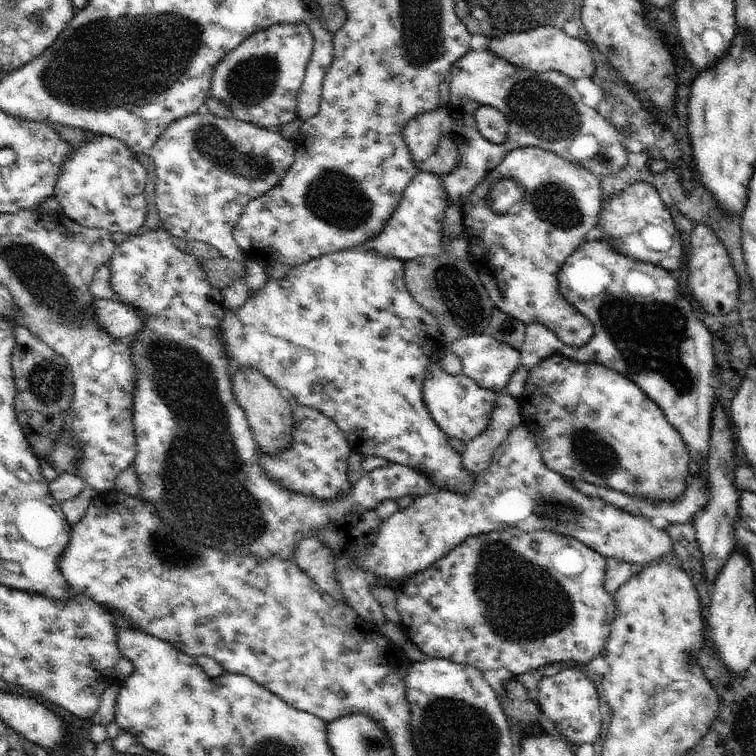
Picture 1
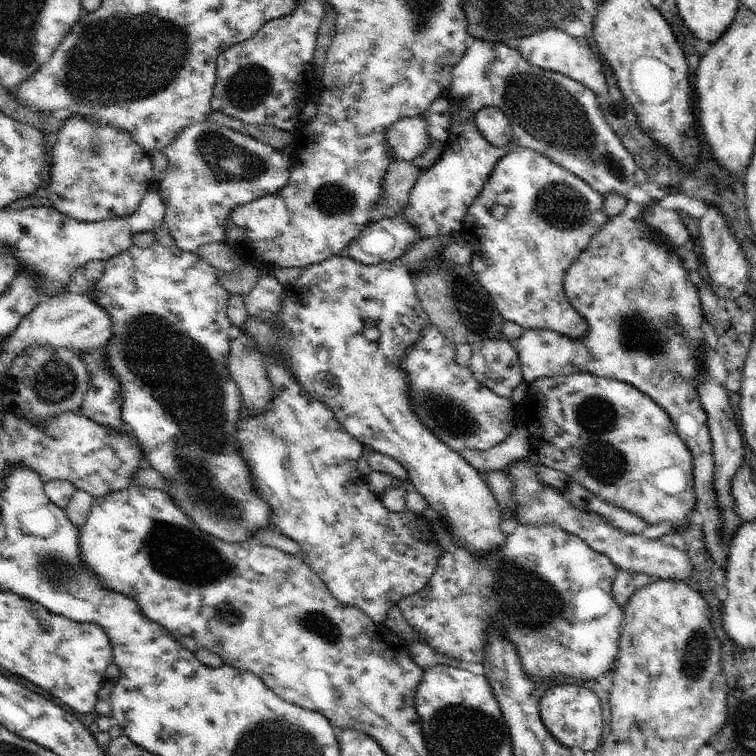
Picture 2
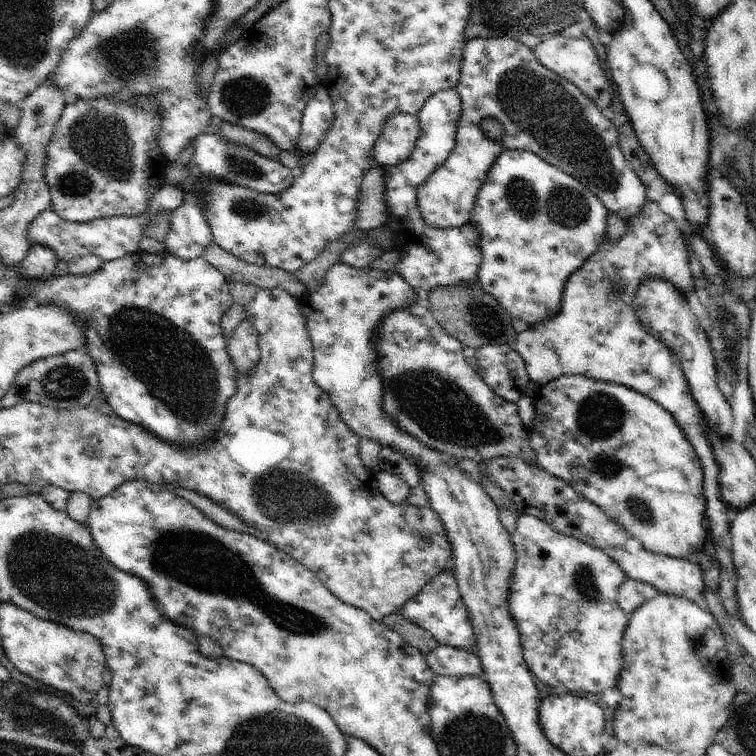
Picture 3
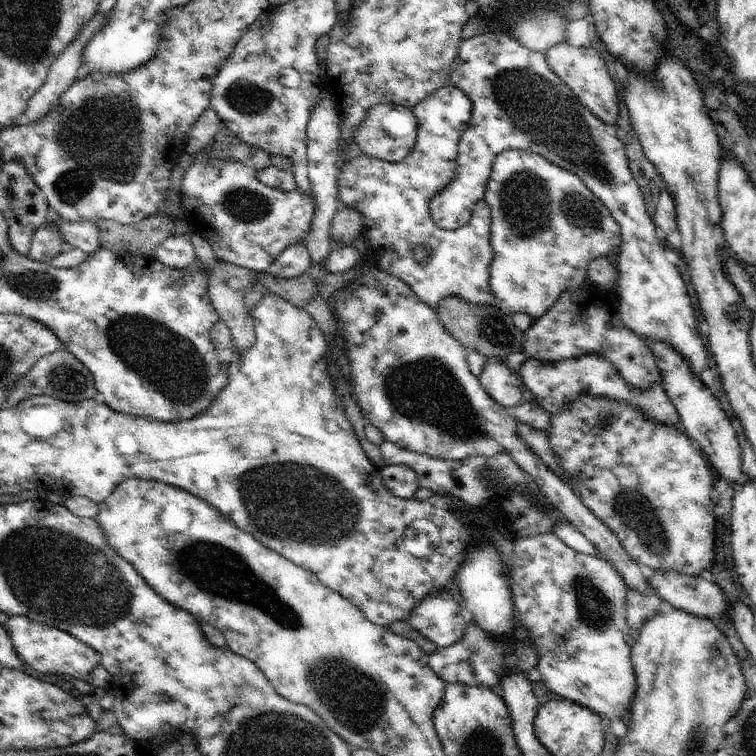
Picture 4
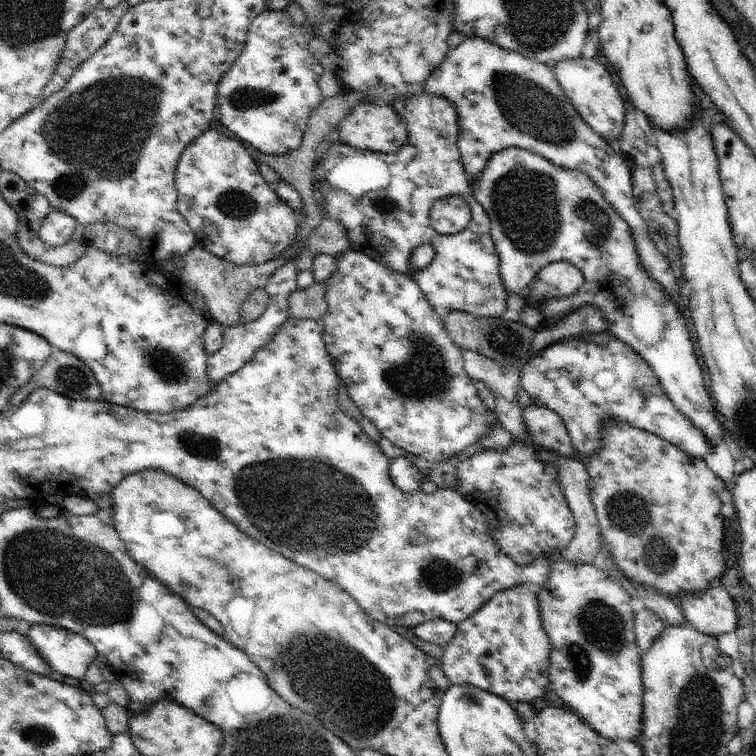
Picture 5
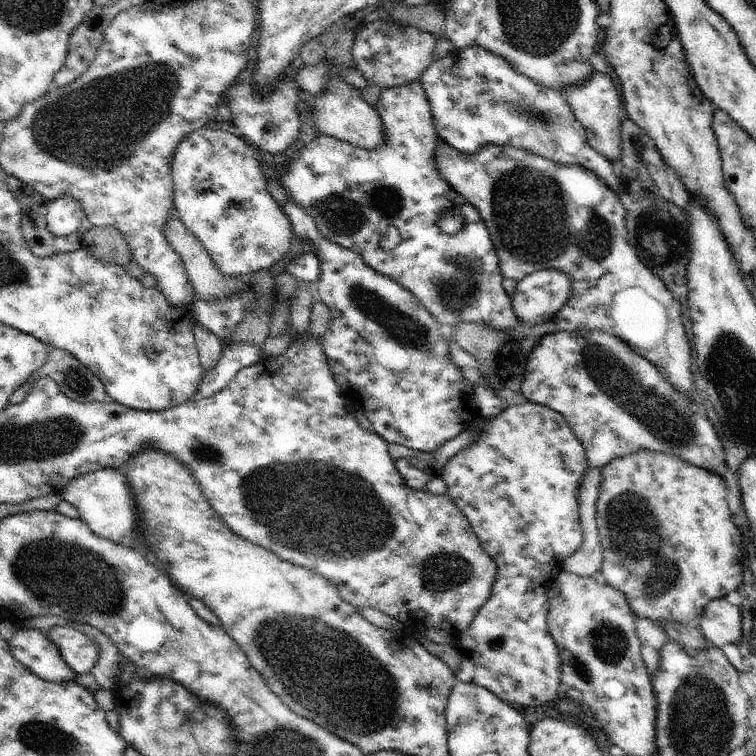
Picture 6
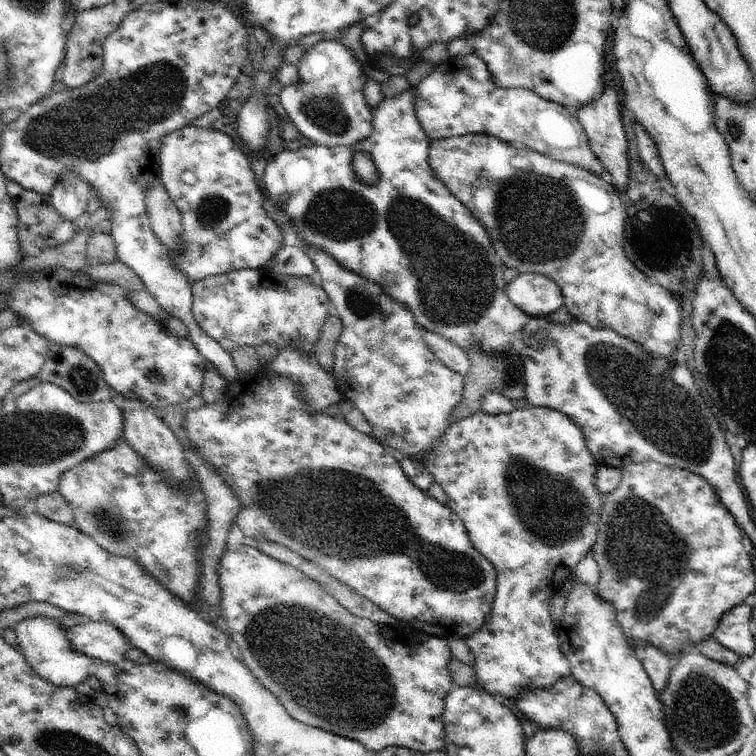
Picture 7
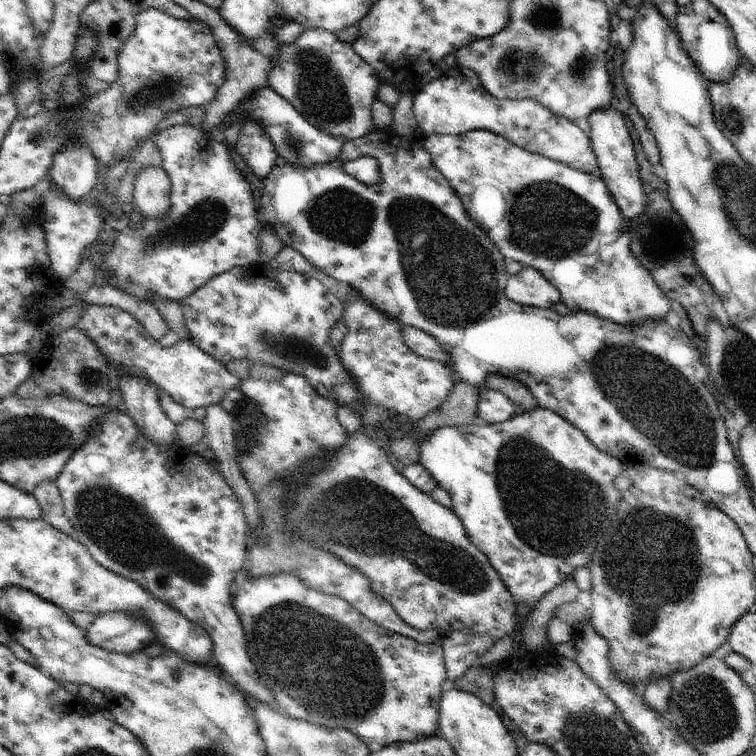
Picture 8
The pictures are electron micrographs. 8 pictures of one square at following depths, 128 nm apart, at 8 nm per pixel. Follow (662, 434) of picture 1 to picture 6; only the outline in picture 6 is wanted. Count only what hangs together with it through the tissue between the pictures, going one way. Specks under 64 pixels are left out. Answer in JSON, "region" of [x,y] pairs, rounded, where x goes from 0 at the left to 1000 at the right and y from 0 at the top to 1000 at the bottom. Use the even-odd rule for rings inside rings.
{"region":[[[847,593],[847,598],[836,601],[836,603],[825,603],[825,606],[815,606],[795,619],[796,640],[794,640],[794,656],[788,663],[790,679],[787,680],[788,693],[794,708],[798,743],[795,757],[800,762],[800,770],[804,775],[820,780],[831,796],[831,804],[839,810],[841,817],[860,817],[865,825],[870,828],[881,828],[885,823],[894,823],[909,827],[921,827],[919,820],[926,820],[931,804],[950,794],[960,791],[964,783],[976,780],[981,774],[981,751],[979,751],[979,704],[976,697],[971,696],[970,688],[966,688],[968,680],[963,675],[963,643],[959,634],[947,630],[942,624],[934,624],[930,619],[919,618],[910,614],[905,608],[899,608],[897,603],[884,603],[884,601],[870,601],[870,598],[857,598],[852,593]]]}

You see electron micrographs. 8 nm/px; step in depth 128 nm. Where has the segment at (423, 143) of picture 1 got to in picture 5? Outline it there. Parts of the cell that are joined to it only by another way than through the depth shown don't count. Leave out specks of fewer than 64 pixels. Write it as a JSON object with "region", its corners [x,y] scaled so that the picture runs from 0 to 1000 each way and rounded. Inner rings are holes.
{"region":[[[475,136],[458,156],[452,156],[450,167],[444,169],[447,185],[463,193],[483,198],[520,204],[529,201],[529,196],[540,188],[538,164],[515,138]]]}

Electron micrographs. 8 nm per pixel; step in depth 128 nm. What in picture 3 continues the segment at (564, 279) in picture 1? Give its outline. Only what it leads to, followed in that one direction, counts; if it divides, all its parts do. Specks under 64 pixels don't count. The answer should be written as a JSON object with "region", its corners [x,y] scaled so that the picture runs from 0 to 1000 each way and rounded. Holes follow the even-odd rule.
{"region":[[[854,266],[852,275],[848,275],[847,283],[839,286],[836,291],[831,291],[828,308],[815,323],[807,323],[803,315],[794,323],[794,328],[772,347],[770,354],[762,357],[751,368],[743,389],[741,413],[735,418],[730,418],[728,423],[720,423],[720,426],[700,431],[693,439],[684,442],[680,448],[680,463],[693,478],[701,503],[712,509],[720,509],[746,496],[778,496],[788,503],[817,507],[828,511],[828,513],[835,513],[856,524],[860,529],[868,530],[876,540],[889,546],[893,557],[899,561],[899,569],[919,593],[921,601],[923,601],[923,606],[929,611],[931,656],[934,656],[934,698],[942,706],[942,709],[938,709],[938,717],[944,714],[942,720],[947,725],[950,747],[955,751],[948,783],[955,791],[955,799],[963,815],[971,817],[971,820],[981,820],[979,807],[976,807],[975,759],[968,745],[967,728],[952,725],[950,721],[952,712],[958,712],[966,704],[967,693],[963,693],[960,667],[952,661],[950,614],[947,614],[946,603],[942,601],[942,589],[937,585],[934,571],[931,571],[935,557],[921,528],[915,524],[914,513],[910,511],[907,500],[905,500],[902,487],[899,487],[899,479],[894,476],[894,468],[884,460],[882,455],[878,455],[874,450],[868,450],[866,444],[857,442],[849,434],[849,429],[847,429],[847,423],[841,418],[841,410],[836,405],[844,378],[857,373],[857,370],[865,370],[865,368],[884,370],[897,381],[899,389],[909,390],[921,384],[918,365],[915,365],[913,352],[910,352],[910,341],[905,336],[905,319],[906,312],[899,299],[897,299],[897,294],[889,286],[878,283],[869,267]]]}

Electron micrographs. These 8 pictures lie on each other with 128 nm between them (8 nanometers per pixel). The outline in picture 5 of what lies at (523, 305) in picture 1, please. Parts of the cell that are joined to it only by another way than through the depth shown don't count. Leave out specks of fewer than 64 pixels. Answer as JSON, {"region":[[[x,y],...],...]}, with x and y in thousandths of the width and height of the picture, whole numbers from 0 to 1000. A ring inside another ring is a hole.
{"region":[[[672,194],[651,204],[648,212],[640,217],[640,228],[635,228],[635,233],[630,233],[627,238],[619,237],[619,243],[627,262],[640,274],[640,280],[648,290],[648,312],[659,335],[661,365],[671,389],[688,389],[688,394],[696,398],[701,392],[698,378],[709,370],[717,354],[743,345],[762,352],[772,365],[767,384],[741,397],[730,394],[717,399],[714,415],[724,423],[745,422],[778,402],[791,409],[804,426],[806,439],[831,455],[862,484],[884,526],[921,566],[931,571],[942,591],[956,585],[955,563],[947,556],[948,542],[939,519],[931,511],[929,487],[918,468],[898,405],[892,402],[889,392],[881,389],[873,376],[868,376],[847,352],[831,294],[820,288],[810,270],[804,270],[780,233],[769,225],[741,222],[698,198]]]}

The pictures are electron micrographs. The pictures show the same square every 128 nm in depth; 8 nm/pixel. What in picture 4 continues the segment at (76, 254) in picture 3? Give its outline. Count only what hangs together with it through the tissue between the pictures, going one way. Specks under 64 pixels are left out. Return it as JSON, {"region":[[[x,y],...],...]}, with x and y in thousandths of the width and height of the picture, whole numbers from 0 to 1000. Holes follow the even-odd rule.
{"region":[[[82,290],[82,294],[77,294],[77,307],[79,307],[87,328],[106,328],[118,337],[134,328],[130,325],[132,304],[126,292],[95,294]]]}

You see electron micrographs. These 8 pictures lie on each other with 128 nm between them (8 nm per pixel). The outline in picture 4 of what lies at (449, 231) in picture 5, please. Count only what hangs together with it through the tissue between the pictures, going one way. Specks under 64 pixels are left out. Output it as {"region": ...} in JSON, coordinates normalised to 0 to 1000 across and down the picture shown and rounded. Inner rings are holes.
{"region":[[[652,41],[651,44],[634,44],[616,52],[608,61],[598,90],[595,112],[619,127],[624,146],[619,172],[607,185],[603,233],[593,243],[593,249],[587,249],[582,257],[569,265],[567,278],[571,294],[587,304],[603,304],[619,296],[628,270],[640,259],[649,218],[656,206],[667,198],[690,197],[706,201],[722,209],[725,214],[759,228],[807,278],[823,307],[823,325],[820,325],[816,351],[819,370],[813,380],[817,386],[819,407],[816,411],[820,423],[825,426],[825,431],[832,431],[848,446],[892,455],[894,466],[899,466],[905,476],[910,476],[915,492],[926,499],[926,495],[938,487],[934,480],[937,466],[921,434],[922,419],[918,418],[918,407],[915,407],[907,376],[902,372],[897,354],[881,341],[880,325],[873,316],[874,311],[854,278],[852,261],[840,233],[833,228],[825,189],[820,188],[812,172],[796,159],[791,159],[757,124],[757,119],[725,87],[721,70],[706,69],[685,58],[672,45]]]}

